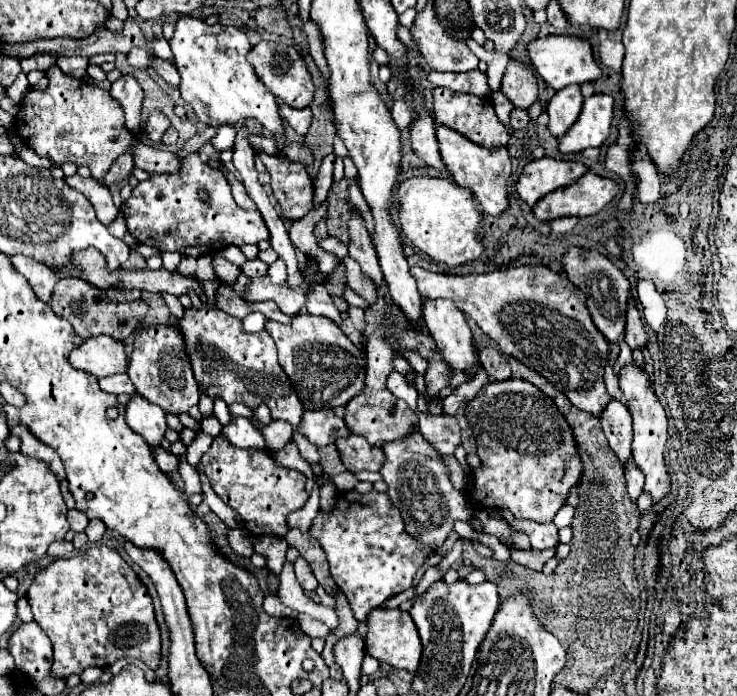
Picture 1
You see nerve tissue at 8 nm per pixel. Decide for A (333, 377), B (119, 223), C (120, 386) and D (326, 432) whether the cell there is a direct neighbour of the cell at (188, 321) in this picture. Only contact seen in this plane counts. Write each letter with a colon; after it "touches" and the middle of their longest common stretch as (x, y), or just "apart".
A: touches (283, 369)
B: apart
C: apart
D: touches (301, 419)

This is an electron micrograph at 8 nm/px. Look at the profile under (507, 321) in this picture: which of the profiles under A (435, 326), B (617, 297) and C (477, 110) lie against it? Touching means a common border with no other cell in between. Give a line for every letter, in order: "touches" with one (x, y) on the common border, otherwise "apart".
A: touches (449, 299)
B: touches (585, 306)
C: apart

